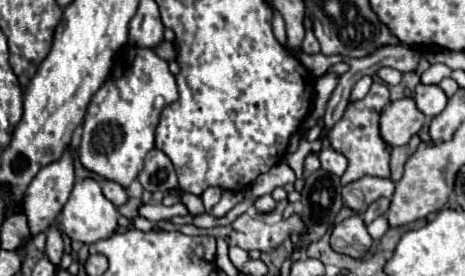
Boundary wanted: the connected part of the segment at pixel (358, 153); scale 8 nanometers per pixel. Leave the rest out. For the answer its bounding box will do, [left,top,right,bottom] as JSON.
[328,81,390,185]

